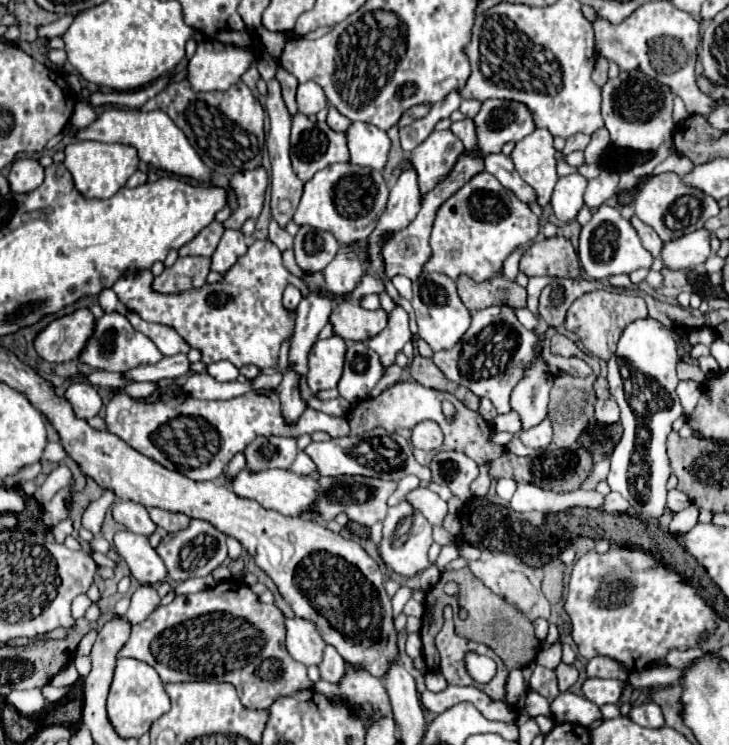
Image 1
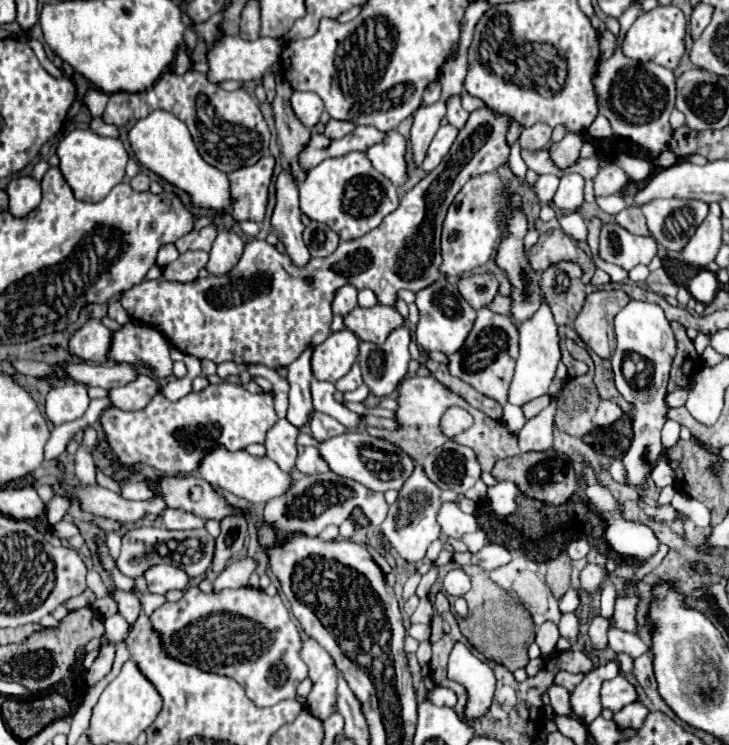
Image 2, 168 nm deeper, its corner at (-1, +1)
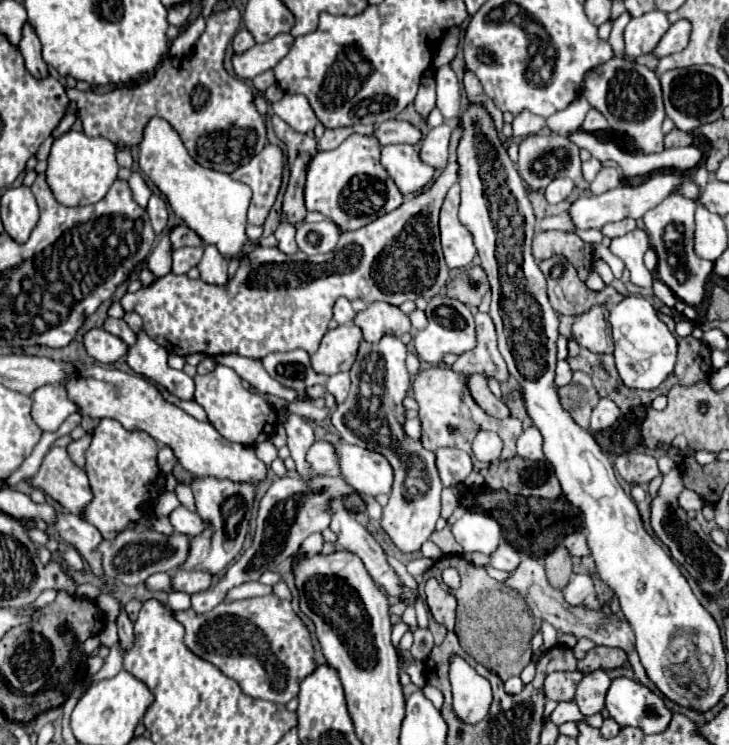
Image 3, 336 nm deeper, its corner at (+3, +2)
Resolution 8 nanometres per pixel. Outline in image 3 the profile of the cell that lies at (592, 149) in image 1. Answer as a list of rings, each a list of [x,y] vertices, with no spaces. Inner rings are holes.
[[[590,109],[584,123],[582,123],[582,129],[588,131],[588,133],[596,133],[596,131],[606,131],[608,129],[608,123],[606,123],[606,117],[596,111],[596,109]]]

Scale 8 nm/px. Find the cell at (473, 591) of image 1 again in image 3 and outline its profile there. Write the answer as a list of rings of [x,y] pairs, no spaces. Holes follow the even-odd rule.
[[[450,555],[434,563],[428,571],[427,577],[441,580],[438,569],[456,567],[462,577],[460,589],[456,589],[456,635],[460,639],[462,649],[472,655],[480,665],[494,671],[502,681],[510,679],[512,675],[520,675],[522,669],[532,661],[530,641],[534,635],[534,617],[520,593],[512,593],[506,585],[498,583],[496,579],[488,577],[480,567],[464,561],[460,555]],[[478,575],[478,577],[468,577]]]

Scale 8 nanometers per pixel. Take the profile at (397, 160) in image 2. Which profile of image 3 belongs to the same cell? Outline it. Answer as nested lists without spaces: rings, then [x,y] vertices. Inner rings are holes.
[[[412,145],[382,147],[380,163],[402,195],[418,193],[434,177],[434,169],[420,161],[418,151]]]

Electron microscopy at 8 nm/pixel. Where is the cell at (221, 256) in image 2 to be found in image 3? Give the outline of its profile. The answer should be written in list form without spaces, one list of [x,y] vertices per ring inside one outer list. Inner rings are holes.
[[[206,245],[204,249],[204,257],[198,263],[198,271],[200,271],[200,279],[206,283],[224,283],[228,279],[228,259],[214,247],[214,245]]]

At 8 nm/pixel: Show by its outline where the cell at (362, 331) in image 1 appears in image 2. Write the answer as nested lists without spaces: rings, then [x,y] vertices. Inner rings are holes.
[[[376,304],[372,308],[354,308],[346,318],[344,324],[352,330],[360,340],[366,342],[384,342],[388,334],[404,324],[404,318],[394,306]]]

